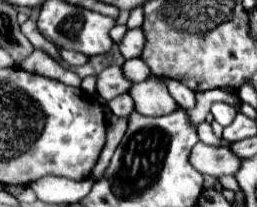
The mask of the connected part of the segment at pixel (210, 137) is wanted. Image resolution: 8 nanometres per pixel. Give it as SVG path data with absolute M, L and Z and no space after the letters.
M204 121L204 123L198 127L198 139L200 139L202 143L208 143L208 145L220 145L220 147L224 147L224 145L228 147L228 145L230 145L228 141L216 141L214 137L216 137L216 135L212 133L212 127Z

